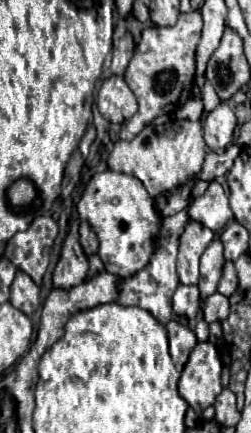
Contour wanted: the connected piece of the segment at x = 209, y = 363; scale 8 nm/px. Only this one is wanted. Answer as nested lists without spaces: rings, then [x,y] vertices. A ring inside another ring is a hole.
[[[197,343],[179,379],[179,395],[201,415],[221,393],[221,359],[213,343]]]

